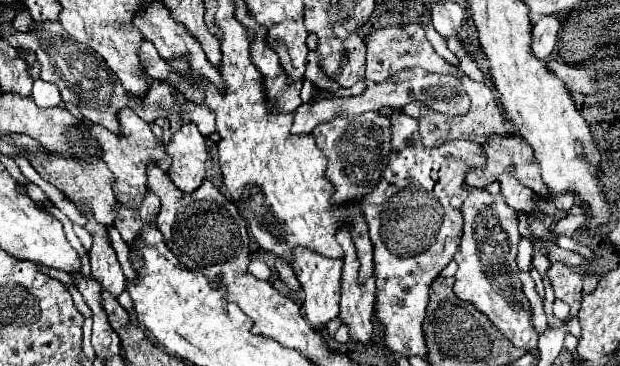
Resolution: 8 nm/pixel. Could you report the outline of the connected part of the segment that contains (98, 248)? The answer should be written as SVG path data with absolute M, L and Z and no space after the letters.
M75 206L75 208L87 218L85 230L93 236L93 246L89 252L91 274L101 282L101 290L107 290L113 296L117 296L119 292L125 290L125 276L123 276L121 264L117 260L117 254L111 246L109 232L99 222L93 222L93 214L89 214L85 210L85 206L83 208Z

